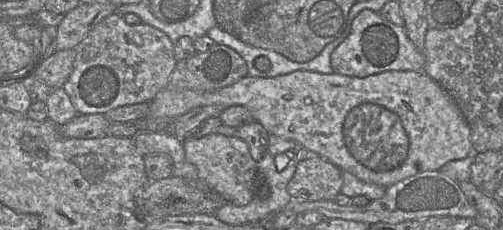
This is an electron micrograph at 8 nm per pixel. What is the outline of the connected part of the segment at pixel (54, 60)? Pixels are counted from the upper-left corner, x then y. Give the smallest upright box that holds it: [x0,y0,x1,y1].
[34,49,75,90]

